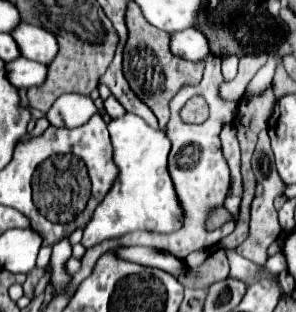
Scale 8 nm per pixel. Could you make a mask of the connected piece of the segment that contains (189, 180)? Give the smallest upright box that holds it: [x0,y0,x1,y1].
[70,56,238,290]

